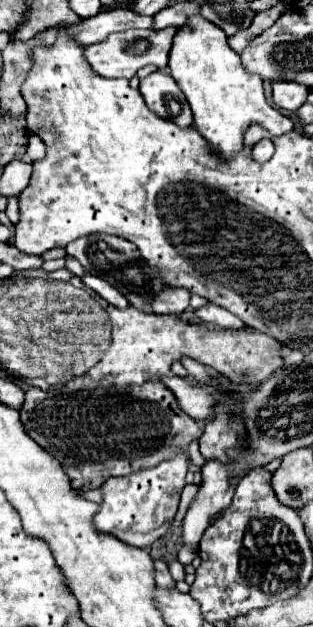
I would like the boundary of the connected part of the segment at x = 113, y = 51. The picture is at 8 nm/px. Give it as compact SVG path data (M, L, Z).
M166 27L160 31L154 29L128 29L128 33L112 33L108 39L96 43L96 45L88 45L86 47L86 59L92 65L92 69L102 75L102 77L124 77L124 79L132 79L136 75L138 69L146 67L146 65L156 65L158 69L164 69L168 63L168 51L172 47L172 39L176 35L178 27Z

